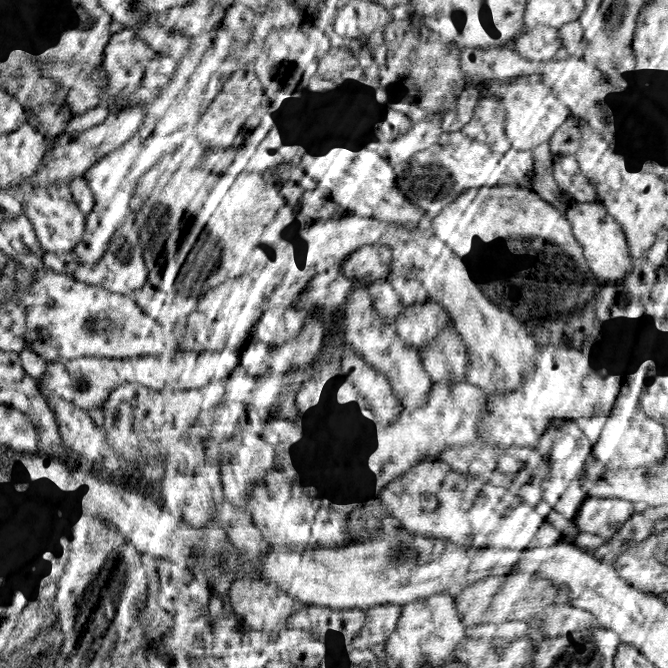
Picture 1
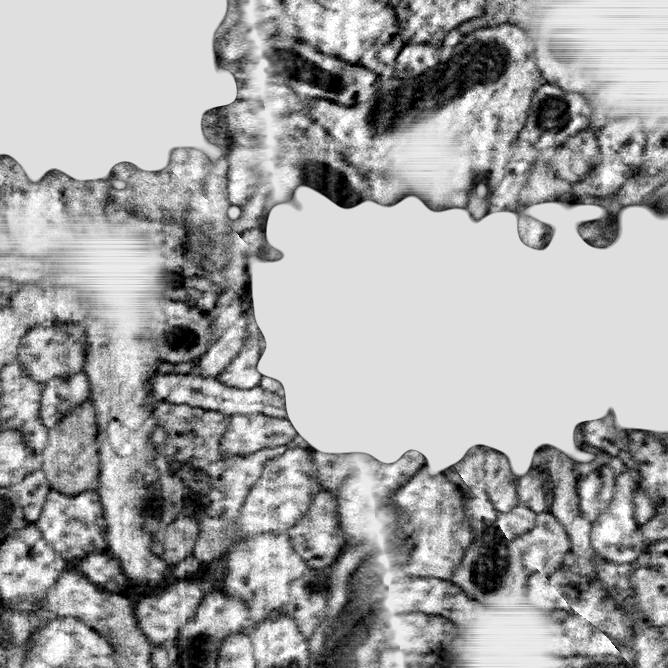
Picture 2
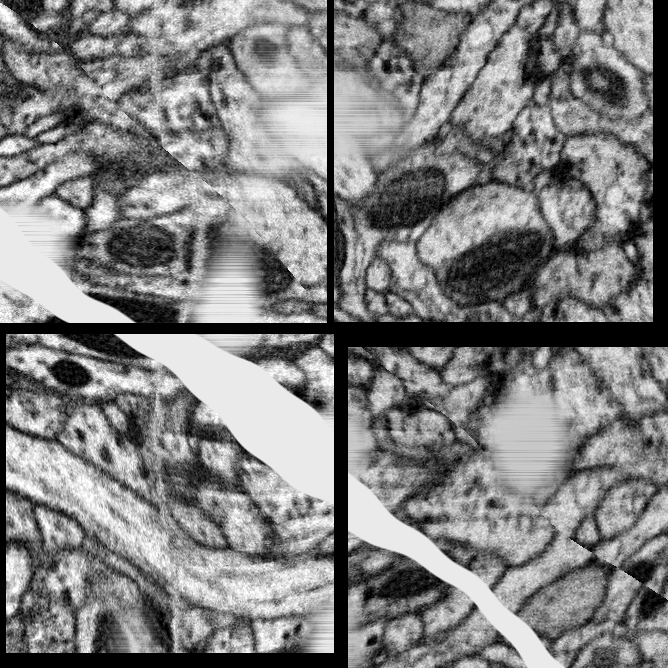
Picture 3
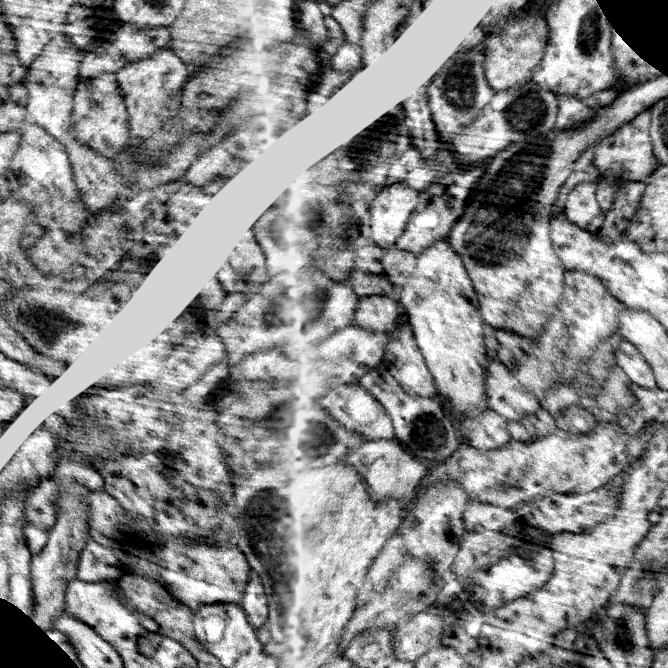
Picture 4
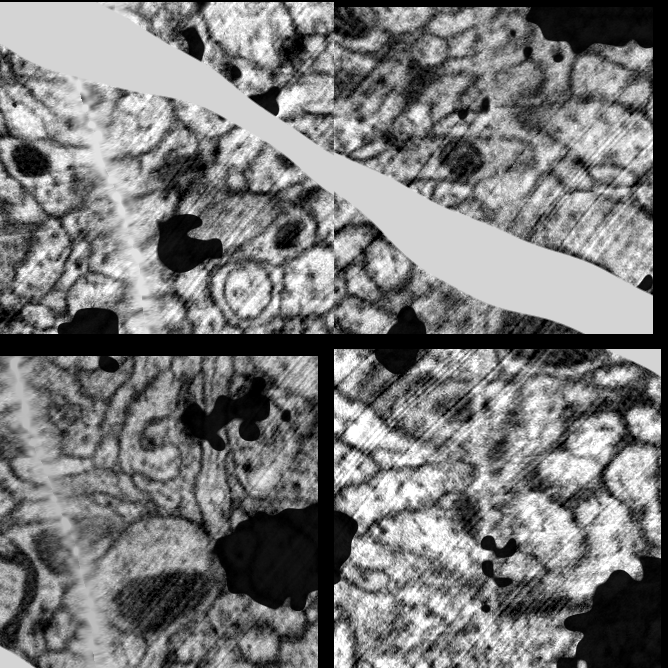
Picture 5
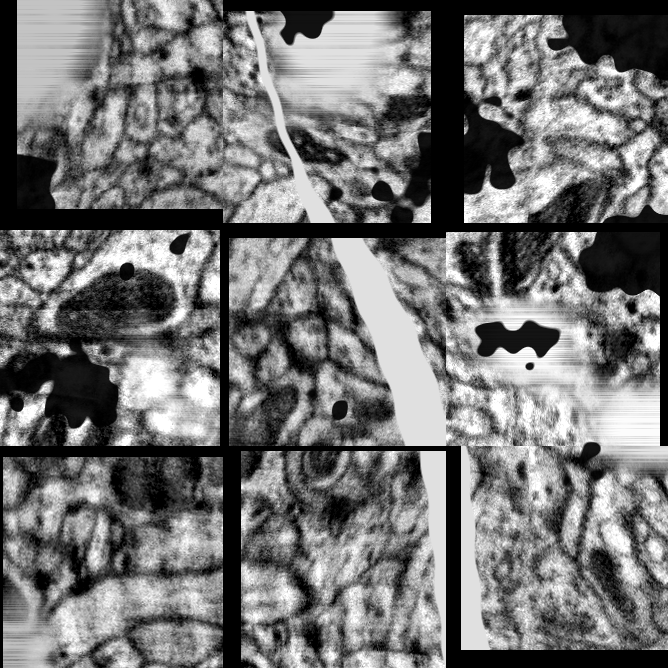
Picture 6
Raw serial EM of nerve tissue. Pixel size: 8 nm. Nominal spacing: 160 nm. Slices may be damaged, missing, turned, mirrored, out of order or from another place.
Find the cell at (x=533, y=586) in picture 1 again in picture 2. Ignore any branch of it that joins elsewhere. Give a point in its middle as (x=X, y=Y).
(x=69, y=463)

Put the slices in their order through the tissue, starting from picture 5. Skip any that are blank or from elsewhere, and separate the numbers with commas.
5, 3, 1, 6, 4, 2

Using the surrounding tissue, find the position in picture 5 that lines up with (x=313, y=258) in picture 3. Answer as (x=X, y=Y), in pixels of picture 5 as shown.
(x=623, y=261)

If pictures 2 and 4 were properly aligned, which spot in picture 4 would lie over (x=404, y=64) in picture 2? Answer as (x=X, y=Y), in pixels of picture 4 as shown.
(x=242, y=580)

